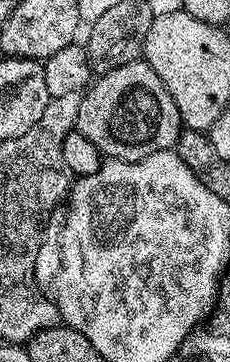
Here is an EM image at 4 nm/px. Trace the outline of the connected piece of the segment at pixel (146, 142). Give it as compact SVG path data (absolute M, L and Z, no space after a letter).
M137 60L104 70L101 75L83 91L75 129L86 136L105 159L133 162L154 152L173 149L180 139L182 123L170 92L166 92L166 84L158 80L158 72L154 72L148 62Z

